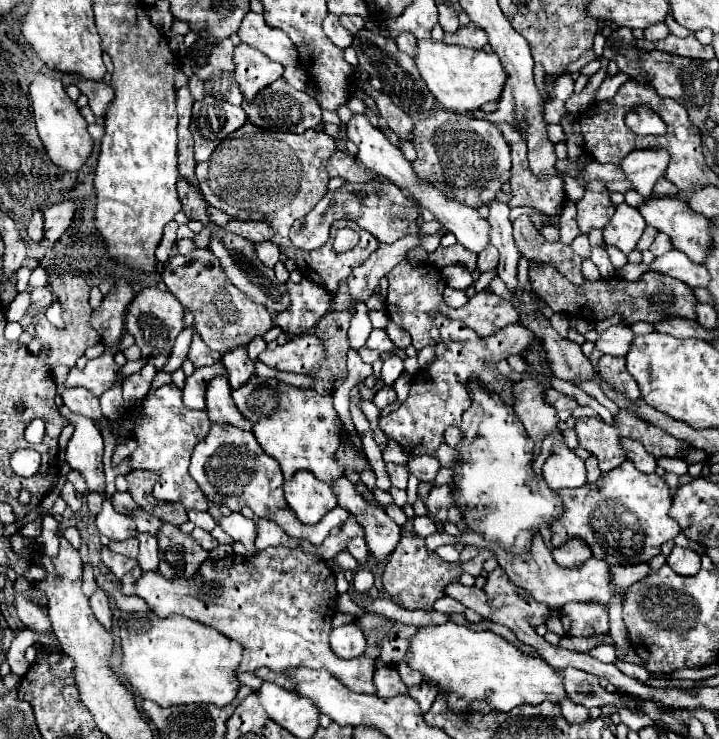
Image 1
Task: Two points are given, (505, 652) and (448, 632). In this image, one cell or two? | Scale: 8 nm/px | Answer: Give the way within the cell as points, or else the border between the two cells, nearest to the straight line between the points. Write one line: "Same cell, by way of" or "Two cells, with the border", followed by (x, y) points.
Same cell, by way of (505, 653), (470, 649)

